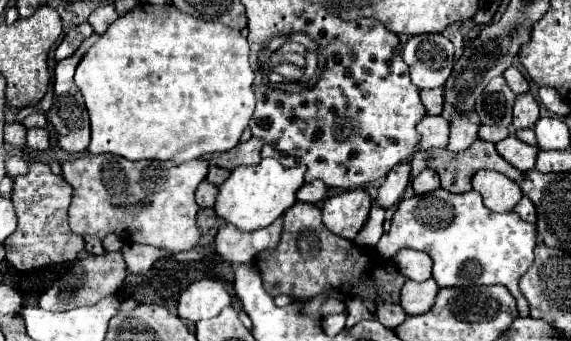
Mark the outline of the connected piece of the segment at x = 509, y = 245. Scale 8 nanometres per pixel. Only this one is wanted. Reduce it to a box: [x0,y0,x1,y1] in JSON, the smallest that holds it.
[376,189,536,315]

